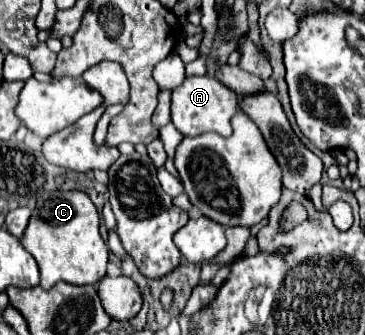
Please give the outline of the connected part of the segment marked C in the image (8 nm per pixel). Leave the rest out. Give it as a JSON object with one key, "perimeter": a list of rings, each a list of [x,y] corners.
{"perimeter":[[[54,190],[42,192],[38,196],[36,208],[20,242],[38,262],[42,276],[40,286],[44,290],[52,288],[56,282],[68,282],[76,286],[96,284],[106,276],[108,246],[102,240],[98,228],[98,210],[86,196],[86,192]]]}

